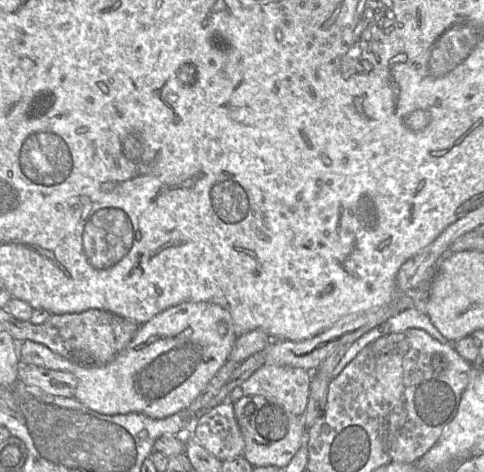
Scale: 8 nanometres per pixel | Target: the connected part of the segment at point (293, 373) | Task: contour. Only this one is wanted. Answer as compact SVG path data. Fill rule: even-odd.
M263 365L255 371L247 380L237 386L228 396L231 402L239 398L252 395L260 395L266 398L273 398L290 412L297 416L303 416L308 404L310 383L312 373L298 367Z

